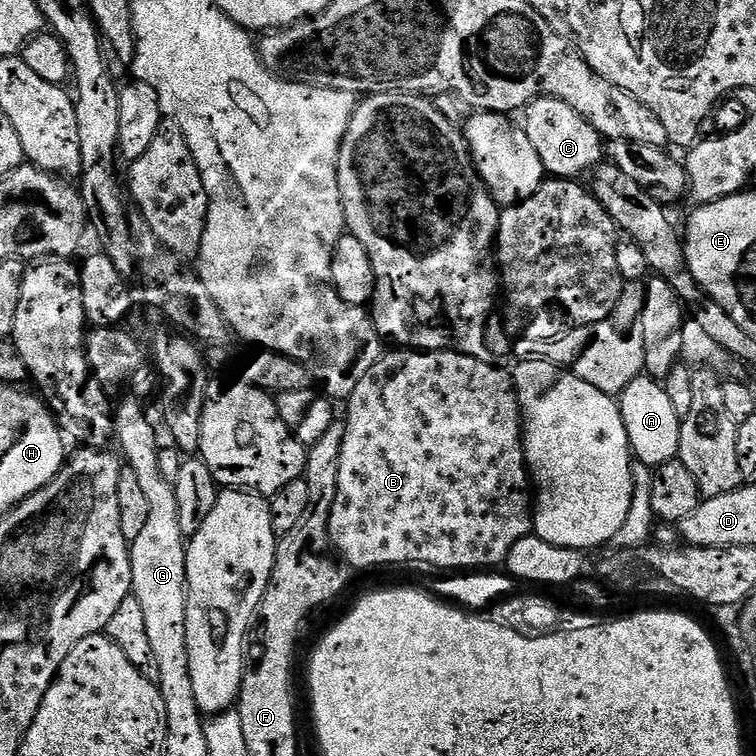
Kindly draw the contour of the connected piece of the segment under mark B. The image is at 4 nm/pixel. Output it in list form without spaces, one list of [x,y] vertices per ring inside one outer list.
[[[385,351],[370,370],[360,373],[358,386],[354,386],[346,401],[348,420],[343,421],[338,484],[332,512],[326,517],[328,540],[336,547],[335,555],[349,569],[380,568],[383,564],[429,564],[432,568],[456,568],[452,570],[495,569],[492,568],[495,564],[503,565],[507,561],[514,542],[529,535],[534,528],[534,496],[530,491],[528,466],[524,462],[522,417],[513,377],[509,373],[507,376],[503,367],[478,362],[478,358],[470,358],[461,352],[392,351],[396,352]]]

